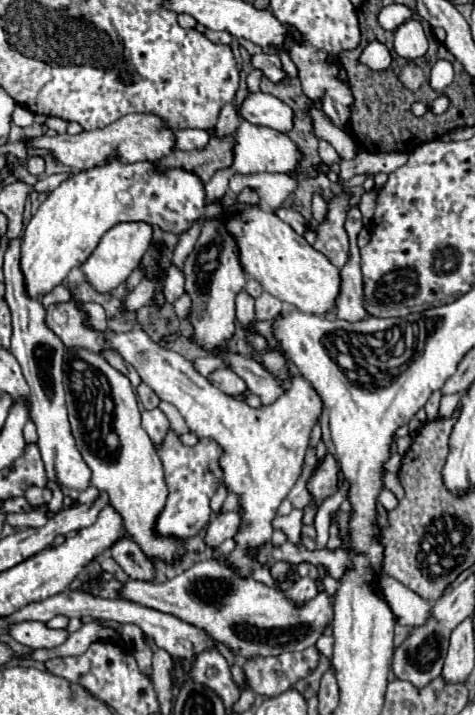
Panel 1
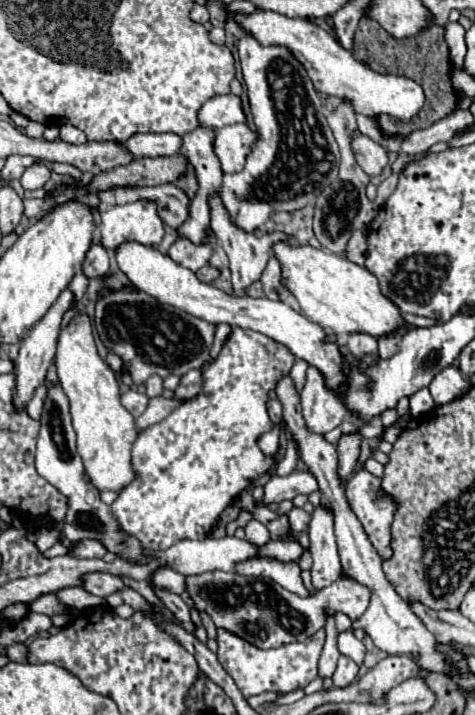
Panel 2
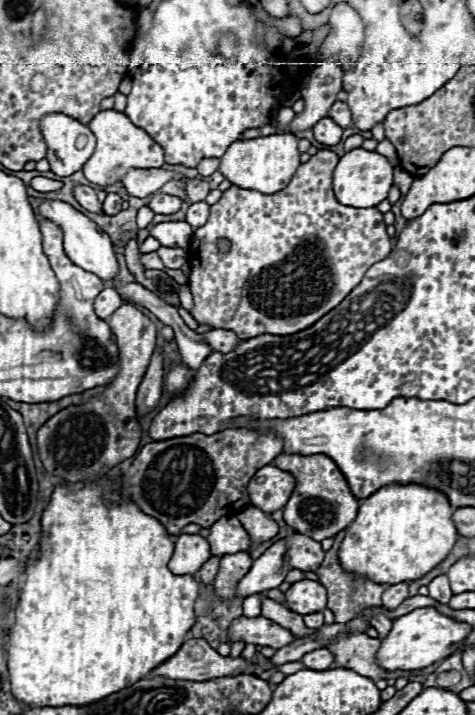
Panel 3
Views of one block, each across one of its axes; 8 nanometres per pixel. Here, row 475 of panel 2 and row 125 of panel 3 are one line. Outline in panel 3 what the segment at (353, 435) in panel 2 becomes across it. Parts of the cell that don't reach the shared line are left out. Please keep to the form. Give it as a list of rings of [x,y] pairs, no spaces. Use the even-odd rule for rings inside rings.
[[[336,102],[336,104],[330,108],[328,116],[330,116],[340,128],[350,128],[350,126],[352,126],[352,112],[350,112],[350,108],[348,108],[346,102]]]

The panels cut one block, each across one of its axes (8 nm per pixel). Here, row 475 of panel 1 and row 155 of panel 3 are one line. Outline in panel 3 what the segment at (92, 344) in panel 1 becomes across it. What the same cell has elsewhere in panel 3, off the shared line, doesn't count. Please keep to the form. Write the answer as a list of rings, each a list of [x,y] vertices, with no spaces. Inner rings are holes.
[[[270,134],[262,138],[252,138],[252,140],[236,140],[220,158],[218,170],[234,186],[258,190],[262,194],[274,194],[286,188],[286,184],[292,180],[298,166],[300,166],[298,138],[294,134]]]

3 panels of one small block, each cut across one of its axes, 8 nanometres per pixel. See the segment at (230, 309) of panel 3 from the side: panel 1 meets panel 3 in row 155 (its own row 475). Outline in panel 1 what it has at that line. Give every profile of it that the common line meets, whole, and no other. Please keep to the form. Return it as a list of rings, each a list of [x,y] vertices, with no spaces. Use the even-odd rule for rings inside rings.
[[[328,454],[324,458],[324,462],[320,464],[318,472],[308,482],[308,490],[312,492],[316,504],[322,504],[322,500],[326,500],[328,496],[332,496],[336,492],[336,474],[338,474],[336,460]]]

